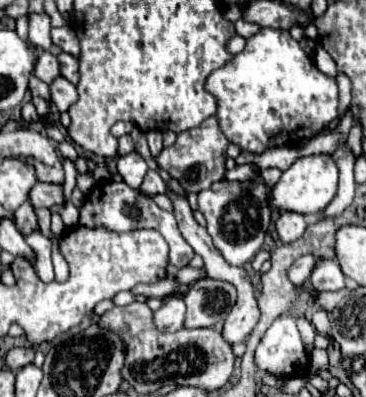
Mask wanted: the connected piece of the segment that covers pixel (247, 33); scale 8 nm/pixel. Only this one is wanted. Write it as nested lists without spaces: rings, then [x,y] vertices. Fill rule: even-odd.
[[[239,19],[239,21],[235,23],[235,31],[237,31],[237,35],[241,35],[243,39],[247,39],[247,37],[251,37],[251,35],[255,35],[255,33],[259,31],[259,25],[247,23],[247,21]]]

